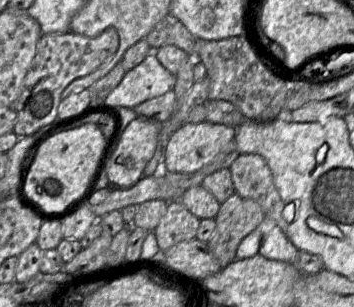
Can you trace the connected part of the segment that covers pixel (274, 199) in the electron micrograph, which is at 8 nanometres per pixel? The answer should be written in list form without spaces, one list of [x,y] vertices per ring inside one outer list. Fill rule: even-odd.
[[[240,154],[229,167],[235,192],[257,201],[265,216],[275,220],[285,233],[288,222],[284,218],[285,203],[275,186],[271,169],[263,156]]]

